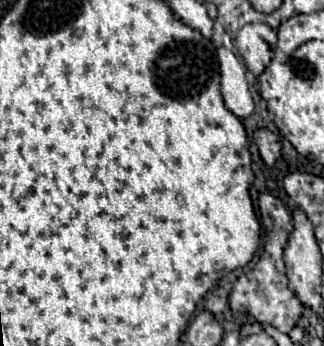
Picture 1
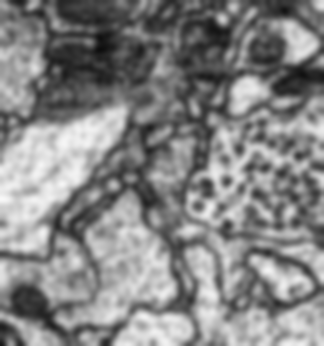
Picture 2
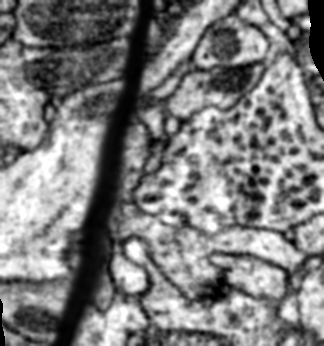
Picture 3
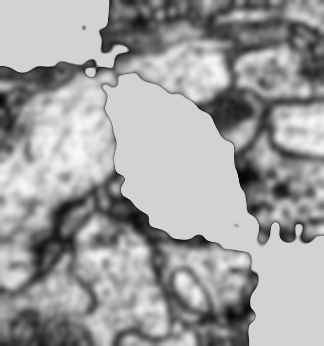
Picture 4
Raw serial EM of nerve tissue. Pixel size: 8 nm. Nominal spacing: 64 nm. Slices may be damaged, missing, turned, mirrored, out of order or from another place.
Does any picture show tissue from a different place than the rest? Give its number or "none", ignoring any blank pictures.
1

